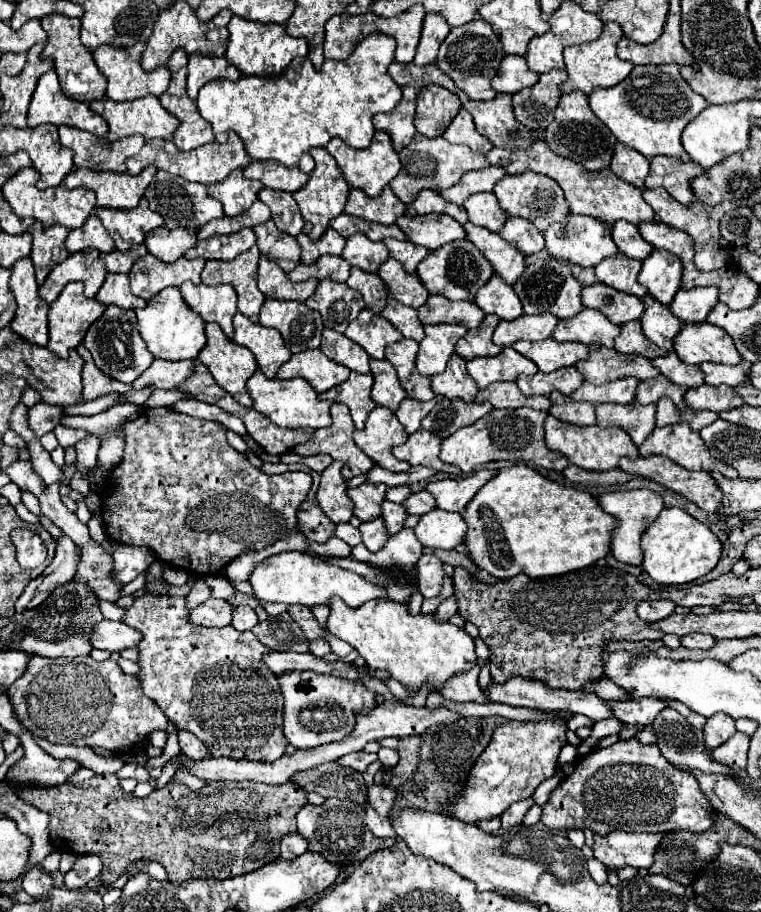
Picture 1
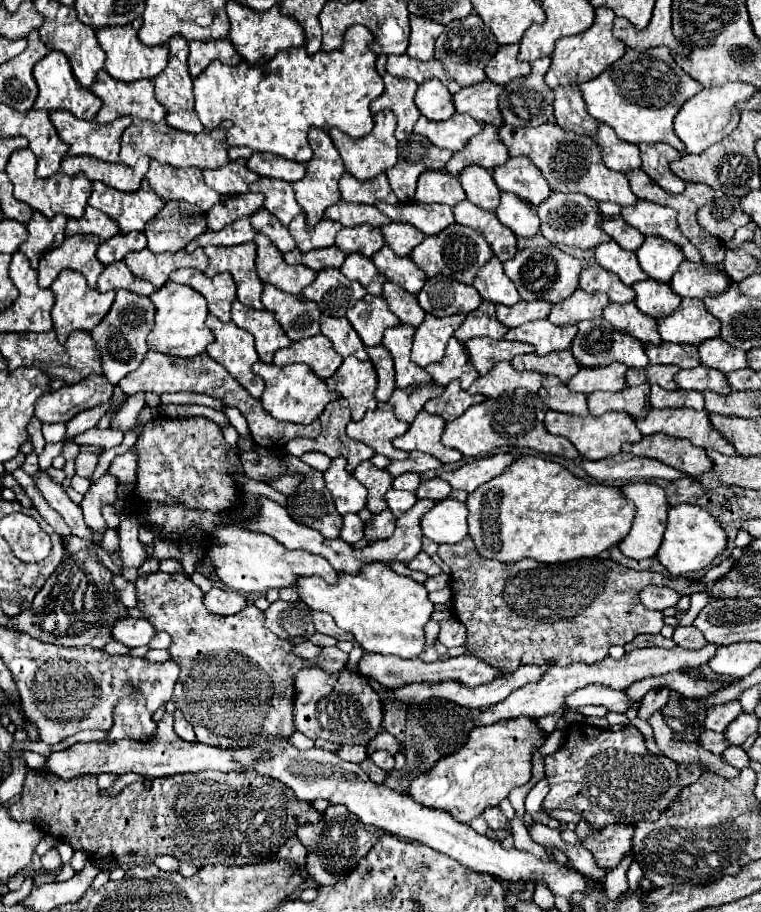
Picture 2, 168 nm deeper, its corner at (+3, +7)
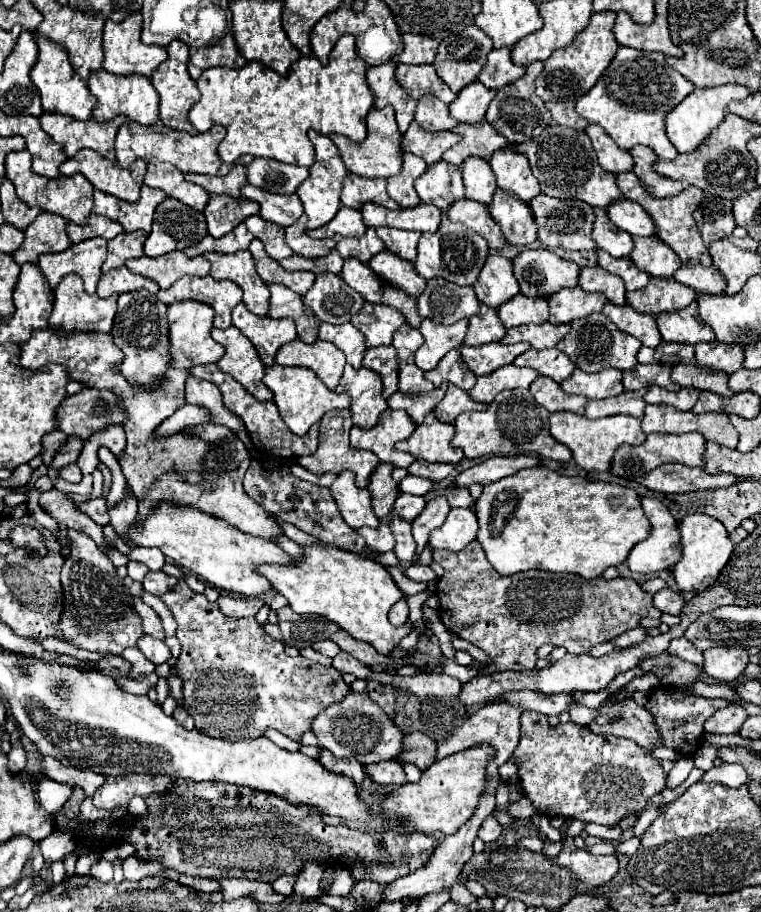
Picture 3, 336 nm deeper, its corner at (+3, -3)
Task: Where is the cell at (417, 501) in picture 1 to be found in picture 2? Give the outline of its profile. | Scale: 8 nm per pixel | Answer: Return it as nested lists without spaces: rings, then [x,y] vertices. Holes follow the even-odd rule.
[[[432,478],[432,480],[426,480],[418,486],[416,490],[416,496],[418,498],[432,498],[432,500],[444,500],[448,498],[448,494],[452,492],[452,486],[446,482],[446,480],[440,480],[440,478]]]

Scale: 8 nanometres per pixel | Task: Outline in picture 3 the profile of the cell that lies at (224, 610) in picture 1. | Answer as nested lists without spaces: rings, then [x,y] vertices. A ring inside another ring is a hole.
[[[220,596],[218,608],[228,618],[244,618],[256,616],[256,612],[264,606],[260,598],[234,598],[234,596]]]

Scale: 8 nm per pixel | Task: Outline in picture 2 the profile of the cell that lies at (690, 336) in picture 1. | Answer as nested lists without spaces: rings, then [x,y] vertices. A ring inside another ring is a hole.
[[[682,298],[680,308],[658,322],[658,332],[664,342],[698,346],[700,342],[720,334],[720,322],[706,312],[702,300]]]

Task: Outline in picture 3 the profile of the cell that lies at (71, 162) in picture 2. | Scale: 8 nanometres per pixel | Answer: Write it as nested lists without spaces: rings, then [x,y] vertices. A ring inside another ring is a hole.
[[[82,150],[82,154],[76,154],[76,158],[68,158],[64,164],[60,164],[60,172],[64,176],[84,174],[94,188],[128,202],[136,202],[140,198],[146,168],[147,164],[138,159],[128,170],[124,170],[118,164],[100,158],[100,154],[92,154],[92,150]]]

